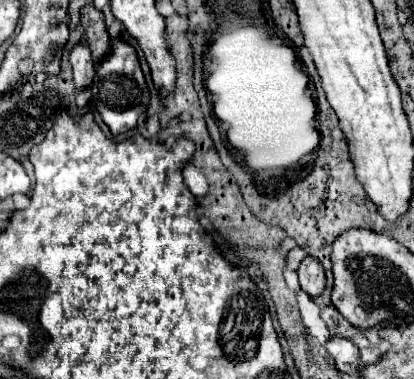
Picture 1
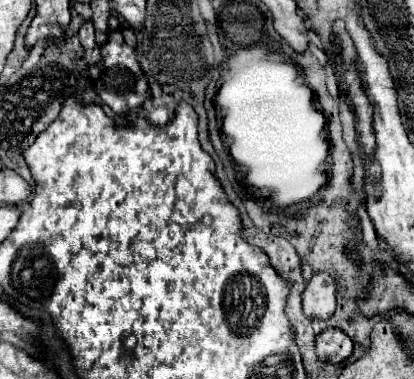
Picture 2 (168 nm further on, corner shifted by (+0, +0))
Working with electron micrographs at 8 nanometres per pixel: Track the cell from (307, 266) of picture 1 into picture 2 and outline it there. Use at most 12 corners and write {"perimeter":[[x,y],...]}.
{"perimeter":[[314,274],[302,294],[304,314],[328,320],[336,308],[336,284]]}

